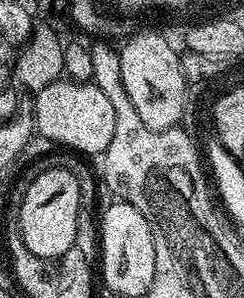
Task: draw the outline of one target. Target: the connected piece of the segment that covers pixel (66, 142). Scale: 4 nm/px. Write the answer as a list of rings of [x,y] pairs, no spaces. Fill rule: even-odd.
[[[58,79],[38,91],[32,100],[36,132],[54,141],[57,144],[54,146],[64,147],[78,155],[101,155],[107,143],[111,143],[111,135],[115,135],[115,107],[111,107],[107,95],[103,95],[95,84]]]

